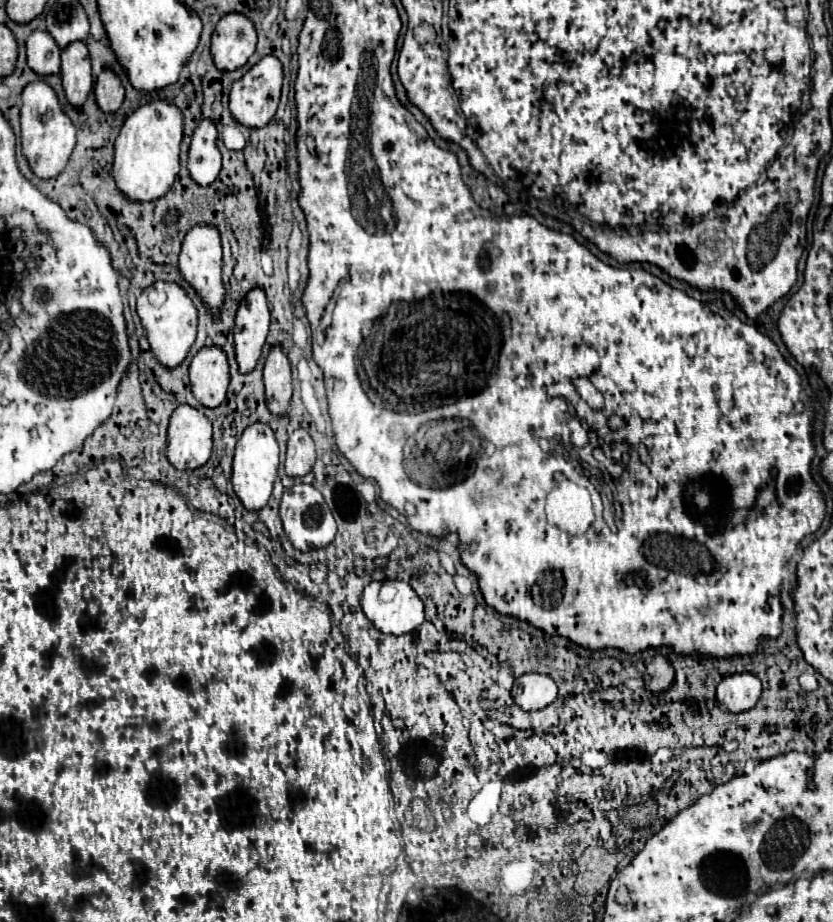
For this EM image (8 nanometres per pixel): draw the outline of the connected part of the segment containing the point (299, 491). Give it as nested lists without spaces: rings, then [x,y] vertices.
[[[296,483],[288,491],[284,491],[280,501],[280,517],[284,523],[284,533],[288,535],[290,543],[298,551],[312,551],[322,549],[334,541],[336,535],[336,521],[322,497],[320,491],[316,491],[312,485]]]

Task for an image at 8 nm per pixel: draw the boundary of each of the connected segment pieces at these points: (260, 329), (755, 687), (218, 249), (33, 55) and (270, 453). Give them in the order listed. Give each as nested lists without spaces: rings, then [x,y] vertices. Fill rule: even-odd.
[[[252,289],[240,303],[234,327],[234,347],[240,373],[250,373],[262,353],[270,327],[270,309],[262,289]]]
[[[736,673],[722,679],[716,691],[716,699],[718,703],[726,705],[730,713],[742,713],[758,703],[760,693],[762,693],[762,685],[756,675]]]
[[[200,225],[200,227],[192,227],[186,233],[186,239],[184,239],[182,251],[180,251],[180,273],[200,295],[204,307],[212,315],[218,315],[222,309],[226,289],[224,289],[224,281],[222,281],[222,245],[220,245],[220,235],[218,235],[218,231],[214,231],[214,227]]]
[[[34,31],[26,41],[28,67],[38,75],[58,75],[60,73],[60,49],[46,35],[46,31]]]
[[[254,423],[238,439],[232,465],[234,493],[248,511],[260,511],[268,503],[276,473],[278,473],[278,443],[274,439],[274,433],[268,425]]]

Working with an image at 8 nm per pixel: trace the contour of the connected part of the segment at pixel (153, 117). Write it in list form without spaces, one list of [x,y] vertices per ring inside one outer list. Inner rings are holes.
[[[152,101],[136,109],[126,119],[120,135],[116,137],[112,175],[118,191],[124,193],[130,201],[156,201],[164,197],[180,171],[180,141],[182,113],[174,105],[166,101]]]

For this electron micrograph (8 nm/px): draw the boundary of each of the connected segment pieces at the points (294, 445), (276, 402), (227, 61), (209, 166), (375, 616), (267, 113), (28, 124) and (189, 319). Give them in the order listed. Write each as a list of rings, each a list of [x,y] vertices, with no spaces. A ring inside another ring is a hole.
[[[296,429],[288,439],[288,451],[284,463],[286,475],[304,477],[306,473],[310,473],[314,461],[316,461],[316,453],[314,453],[312,437],[304,429]]]
[[[276,347],[266,357],[264,365],[264,385],[266,385],[266,407],[272,415],[286,415],[292,397],[292,371],[290,361],[282,347]]]
[[[224,15],[212,35],[212,61],[220,71],[242,67],[256,49],[256,29],[246,15]]]
[[[202,119],[192,135],[190,151],[188,151],[188,173],[192,181],[206,187],[210,185],[222,167],[220,151],[216,147],[216,127],[210,119]]]
[[[374,581],[362,593],[362,611],[374,627],[386,635],[404,635],[414,631],[424,621],[424,605],[416,591],[404,581]]]
[[[266,55],[260,59],[242,79],[238,79],[230,89],[230,113],[232,117],[250,129],[260,129],[270,123],[278,109],[280,87],[282,87],[282,63],[274,55]]]
[[[30,83],[22,91],[22,107],[20,107],[20,129],[22,129],[22,153],[32,169],[32,173],[40,179],[52,179],[58,177],[76,145],[76,127],[66,117],[66,113],[60,109],[58,97],[54,91],[42,83]]]
[[[158,281],[150,285],[138,297],[136,313],[146,329],[150,351],[154,353],[158,363],[168,369],[178,367],[186,359],[190,347],[194,345],[196,327],[198,327],[198,313],[192,301],[188,299],[188,295],[182,291],[182,287],[178,287],[176,283],[166,283],[166,281]]]

